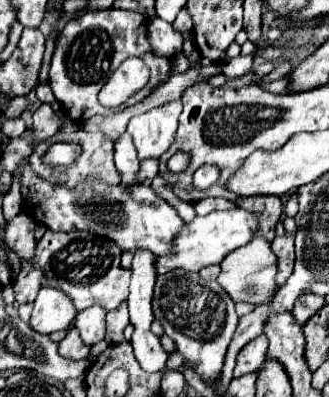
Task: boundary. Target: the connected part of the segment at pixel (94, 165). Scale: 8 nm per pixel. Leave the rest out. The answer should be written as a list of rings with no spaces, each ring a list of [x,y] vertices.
[[[84,130],[84,152],[70,166],[48,166],[46,162],[42,162],[42,156],[46,154],[46,150],[56,142],[66,140],[66,136],[68,134],[56,134],[56,136],[52,136],[52,138],[38,144],[38,148],[34,150],[34,154],[30,158],[30,166],[32,166],[32,170],[36,170],[36,174],[40,174],[48,182],[66,184],[66,186],[76,186],[76,182],[80,182],[86,174],[90,174],[90,178],[100,178],[108,184],[118,184],[120,182],[120,172],[114,166],[114,142],[102,132],[86,132]]]

